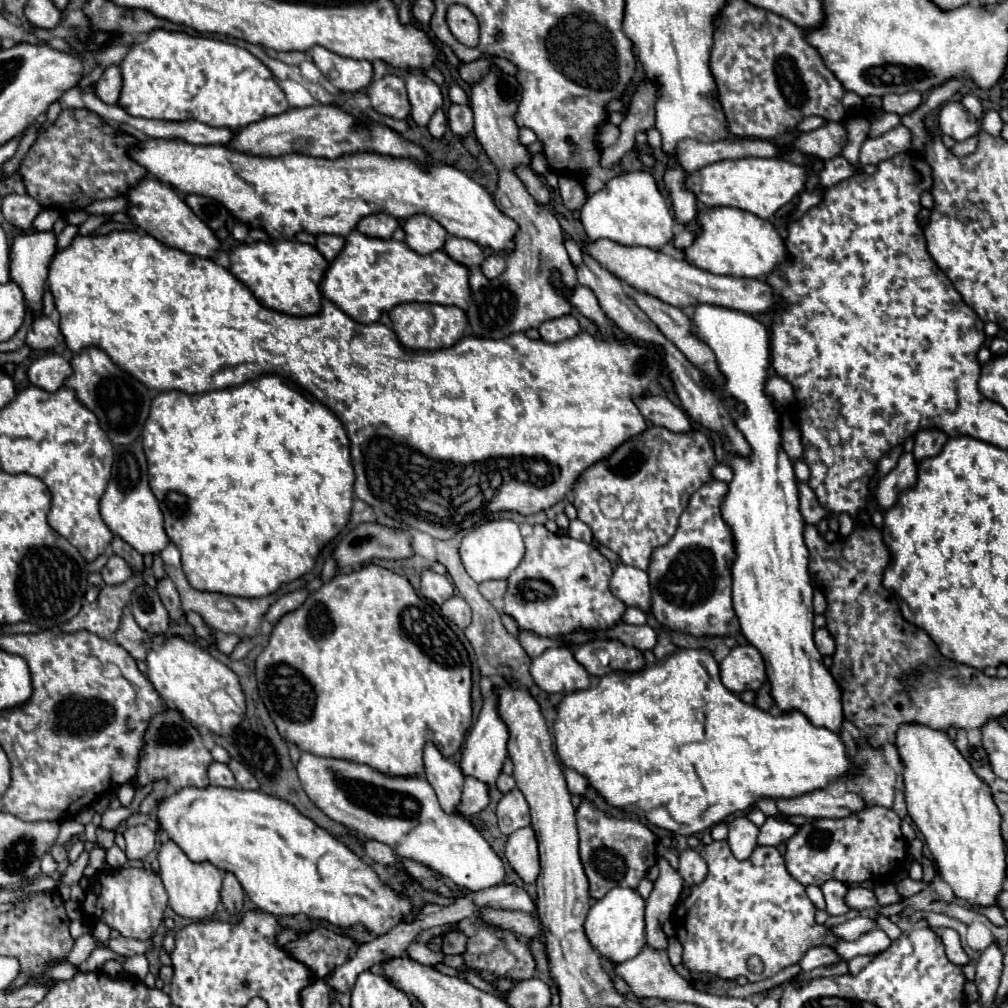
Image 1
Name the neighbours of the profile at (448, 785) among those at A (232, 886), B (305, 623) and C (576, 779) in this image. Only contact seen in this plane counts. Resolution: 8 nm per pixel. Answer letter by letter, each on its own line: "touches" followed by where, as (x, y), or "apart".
A: apart
B: touches (437, 749)
C: apart

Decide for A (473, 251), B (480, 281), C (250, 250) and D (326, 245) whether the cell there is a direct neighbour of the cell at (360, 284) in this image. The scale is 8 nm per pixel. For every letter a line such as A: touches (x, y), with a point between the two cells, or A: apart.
A: touches (455, 260)
B: touches (468, 282)
C: touches (321, 280)
D: touches (338, 253)

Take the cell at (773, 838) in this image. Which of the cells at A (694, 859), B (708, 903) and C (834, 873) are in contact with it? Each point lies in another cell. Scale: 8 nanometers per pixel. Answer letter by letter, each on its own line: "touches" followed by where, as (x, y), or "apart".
A: apart
B: touches (768, 845)
C: touches (790, 836)

